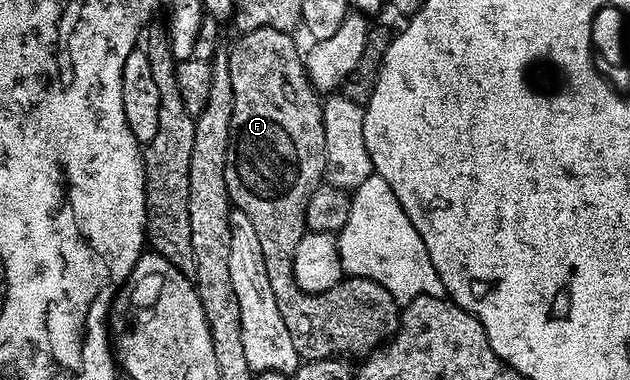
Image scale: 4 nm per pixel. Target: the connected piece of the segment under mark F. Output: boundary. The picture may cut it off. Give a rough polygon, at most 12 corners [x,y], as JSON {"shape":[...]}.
{"shape":[[292,33],[227,50],[228,199],[305,362],[400,326],[380,282],[295,283],[325,180],[324,107]]}

